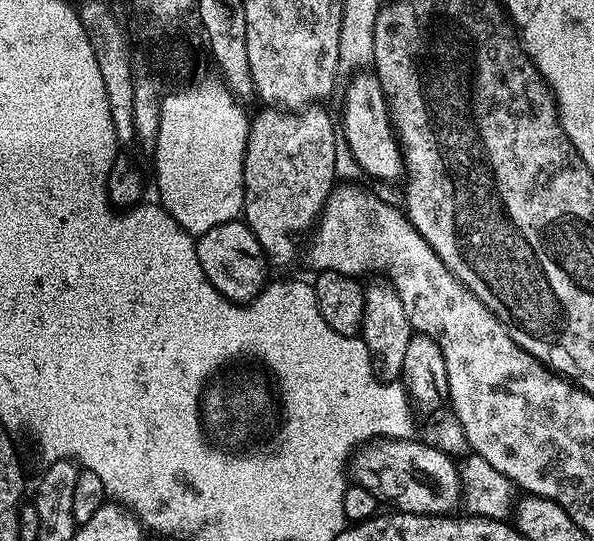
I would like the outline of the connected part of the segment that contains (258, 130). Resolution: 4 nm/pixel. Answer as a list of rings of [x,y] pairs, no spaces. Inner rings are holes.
[[[305,106],[296,114],[287,114],[291,116],[284,116],[281,112],[275,112],[281,110],[265,111],[269,112],[261,112],[258,116],[254,115],[249,126],[249,137],[247,138],[247,146],[245,147],[245,206],[243,209],[243,220],[244,223],[248,224],[249,229],[255,234],[255,238],[261,244],[261,248],[265,252],[266,257],[268,257],[272,263],[274,260],[277,264],[285,264],[293,256],[293,232],[297,231],[299,228],[307,227],[309,223],[310,227],[310,225],[320,217],[321,209],[325,206],[325,199],[329,197],[329,193],[332,192],[335,187],[335,181],[338,179],[336,176],[337,144],[339,148],[339,136],[335,131],[334,117],[332,120],[332,118],[321,109],[321,106]]]

